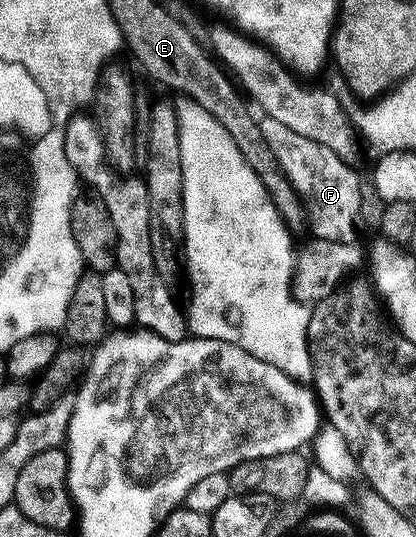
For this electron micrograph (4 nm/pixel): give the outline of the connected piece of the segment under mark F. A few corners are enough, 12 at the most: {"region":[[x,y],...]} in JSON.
{"region":[[274,118],[261,136],[315,237],[357,241],[360,178]]}

